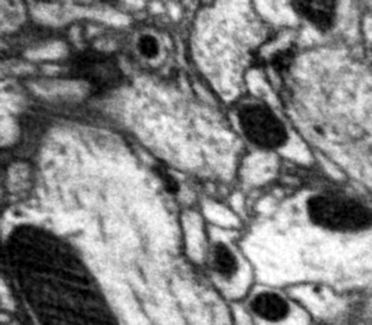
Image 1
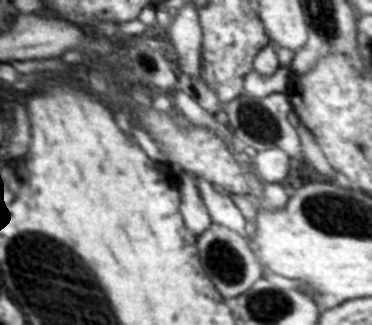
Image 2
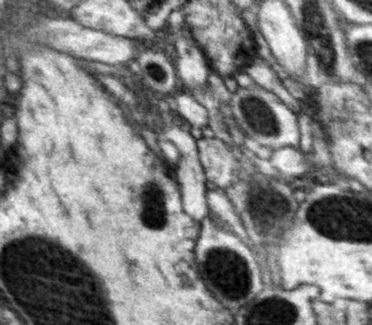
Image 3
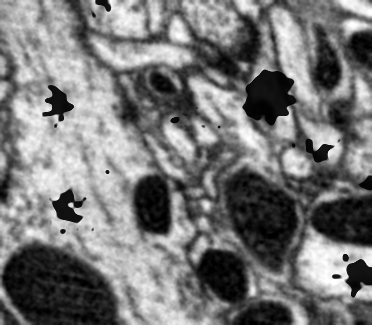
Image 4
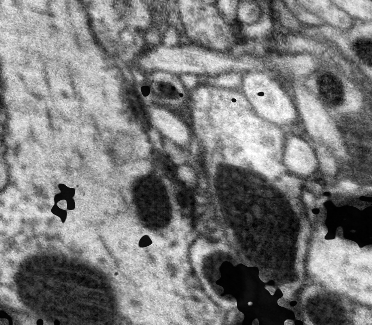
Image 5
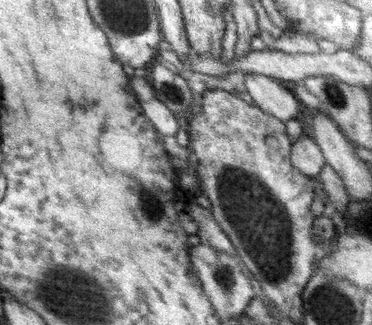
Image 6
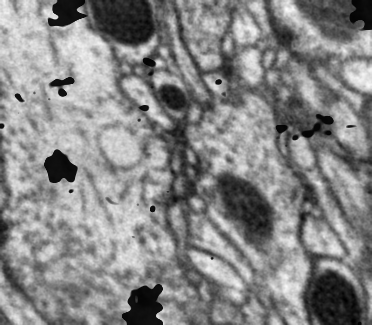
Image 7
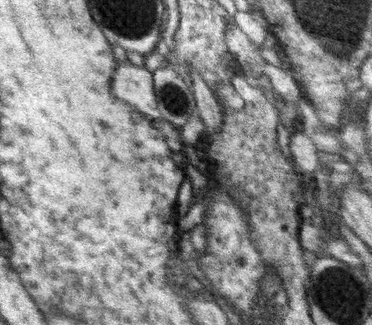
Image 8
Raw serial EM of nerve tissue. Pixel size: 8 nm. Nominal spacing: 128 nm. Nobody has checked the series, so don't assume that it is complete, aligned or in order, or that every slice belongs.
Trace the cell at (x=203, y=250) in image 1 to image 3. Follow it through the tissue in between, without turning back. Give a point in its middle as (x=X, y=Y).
(x=190, y=172)

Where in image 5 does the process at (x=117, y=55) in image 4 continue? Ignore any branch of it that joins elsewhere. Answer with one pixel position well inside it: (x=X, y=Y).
(x=187, y=59)

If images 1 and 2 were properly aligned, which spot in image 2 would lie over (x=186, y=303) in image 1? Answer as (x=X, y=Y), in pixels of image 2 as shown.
(x=187, y=302)

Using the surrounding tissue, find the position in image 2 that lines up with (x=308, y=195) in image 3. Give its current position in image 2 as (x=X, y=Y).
(x=302, y=192)

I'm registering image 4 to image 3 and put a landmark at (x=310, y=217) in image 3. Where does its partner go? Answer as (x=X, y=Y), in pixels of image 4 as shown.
(x=309, y=218)

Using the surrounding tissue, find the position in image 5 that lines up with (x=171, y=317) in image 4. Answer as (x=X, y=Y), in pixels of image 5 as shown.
(x=174, y=318)

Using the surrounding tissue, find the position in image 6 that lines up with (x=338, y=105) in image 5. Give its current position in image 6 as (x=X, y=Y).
(x=340, y=103)

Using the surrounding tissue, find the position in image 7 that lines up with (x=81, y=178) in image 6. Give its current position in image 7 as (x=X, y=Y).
(x=82, y=176)

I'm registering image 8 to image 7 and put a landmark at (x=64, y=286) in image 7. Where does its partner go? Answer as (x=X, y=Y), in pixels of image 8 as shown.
(x=65, y=293)

